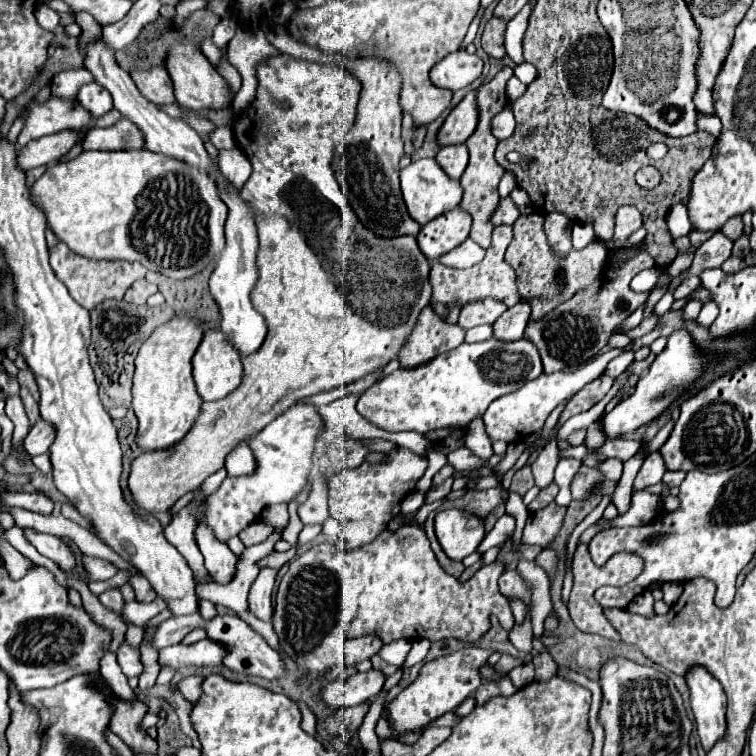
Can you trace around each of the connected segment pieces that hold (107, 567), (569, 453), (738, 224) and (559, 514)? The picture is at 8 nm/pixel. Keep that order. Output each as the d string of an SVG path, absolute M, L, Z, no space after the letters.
M85 554L81 556L81 560L83 560L83 568L85 568L85 572L89 574L89 580L91 580L91 582L109 578L109 576L105 576L105 574L117 574L117 568L115 568L111 562L107 562L107 560L93 558L93 556L85 556Z
M581 444L577 448L563 448L563 450L559 450L559 458L577 458L577 460L581 460L581 458L587 456L587 452L589 452L587 446Z
M734 217L727 221L721 232L727 236L732 242L739 239L743 233L744 224L741 217Z
M551 502L547 508L539 512L531 512L523 530L523 544L537 544L541 548L551 544L551 540L557 536L563 524L565 512L567 508L561 508L555 502Z

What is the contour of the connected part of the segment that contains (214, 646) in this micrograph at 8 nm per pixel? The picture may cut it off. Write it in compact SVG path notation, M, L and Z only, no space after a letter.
M205 638L201 642L195 642L191 646L170 646L159 652L159 662L161 666L173 666L173 668L183 668L183 666L215 666L223 660L225 648L221 648L217 642Z

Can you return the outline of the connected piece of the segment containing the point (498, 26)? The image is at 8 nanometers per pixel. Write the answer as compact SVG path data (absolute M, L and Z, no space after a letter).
M493 16L487 26L485 26L485 32L483 32L483 38L481 38L481 46L483 50L501 60L505 58L505 28L507 28L507 20L499 18L499 16Z

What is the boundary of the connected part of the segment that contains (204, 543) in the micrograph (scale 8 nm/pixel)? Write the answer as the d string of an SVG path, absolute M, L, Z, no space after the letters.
M201 500L201 504L197 504L197 508L193 508L193 516L195 516L195 542L205 558L207 572L219 584L231 582L231 578L235 574L237 556L229 550L229 546L225 542L217 540L217 536L205 524L205 500Z

